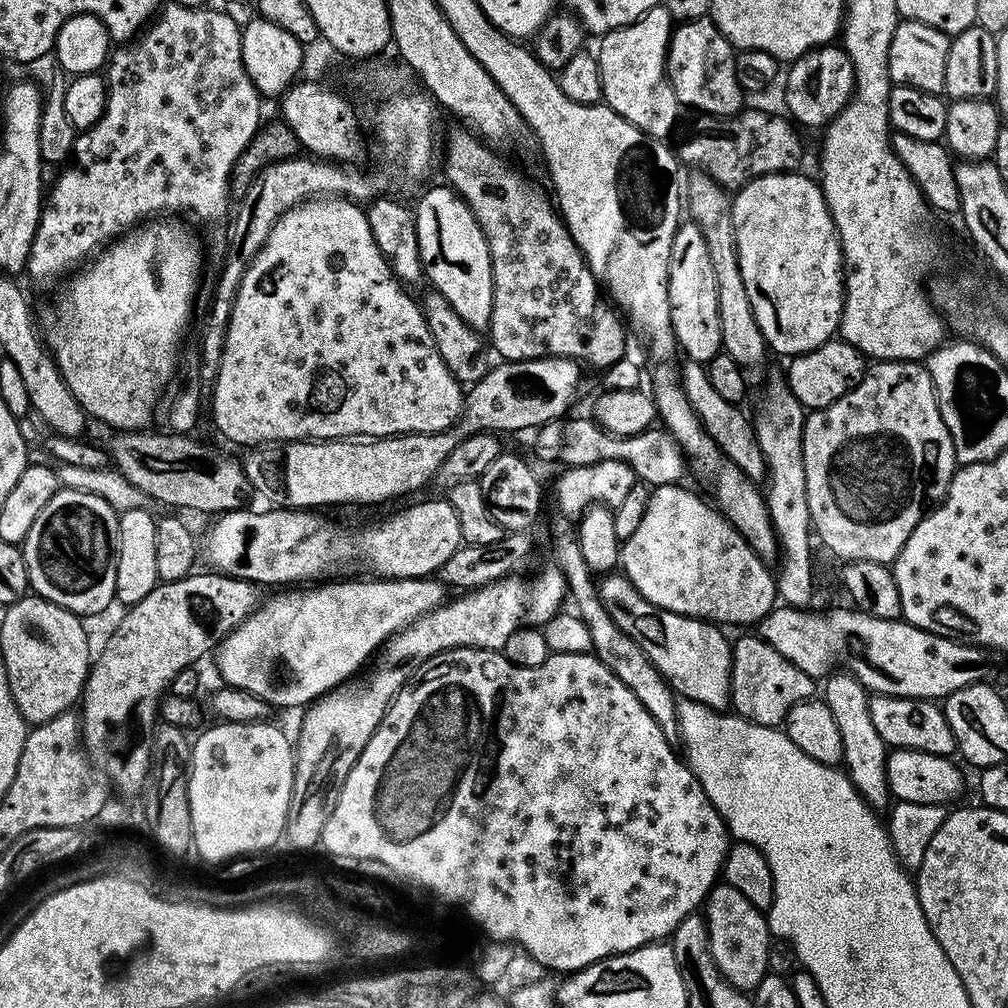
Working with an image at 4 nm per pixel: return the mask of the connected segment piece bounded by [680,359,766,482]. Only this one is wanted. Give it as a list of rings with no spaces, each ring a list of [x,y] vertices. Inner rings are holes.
[[[685,359],[683,363],[680,368],[680,385],[686,390],[686,398],[690,398],[690,406],[694,406],[694,410],[698,414],[702,426],[706,426],[710,438],[714,438],[717,446],[744,471],[749,480],[763,481],[766,476],[766,463],[756,441],[753,421],[749,417],[749,421],[744,417],[743,407],[726,402],[726,398],[722,398],[722,394],[718,394],[718,390],[714,390],[705,365],[689,359]]]

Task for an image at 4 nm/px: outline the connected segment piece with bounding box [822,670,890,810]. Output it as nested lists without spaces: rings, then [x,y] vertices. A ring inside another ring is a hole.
[[[845,670],[833,671],[822,685],[824,685],[823,702],[826,706],[830,706],[830,714],[834,714],[834,722],[838,725],[838,734],[842,734],[840,754],[843,771],[852,781],[857,794],[867,804],[877,810],[887,809],[890,804],[890,793],[886,778],[886,766],[890,749],[882,738],[882,734],[878,734],[874,722],[870,722],[870,693],[868,689],[864,688],[862,682],[858,682],[858,678],[854,678],[851,672]]]

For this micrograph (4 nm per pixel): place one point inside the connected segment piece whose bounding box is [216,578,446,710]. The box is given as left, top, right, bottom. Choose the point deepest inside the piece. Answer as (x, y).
(287, 652)

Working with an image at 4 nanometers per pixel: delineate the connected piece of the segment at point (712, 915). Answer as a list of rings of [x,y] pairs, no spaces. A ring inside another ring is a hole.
[[[717,883],[709,892],[702,905],[702,915],[706,922],[710,954],[718,970],[735,988],[755,990],[762,978],[769,975],[768,968],[768,918],[761,909],[753,906],[746,894],[738,894],[734,886]]]

